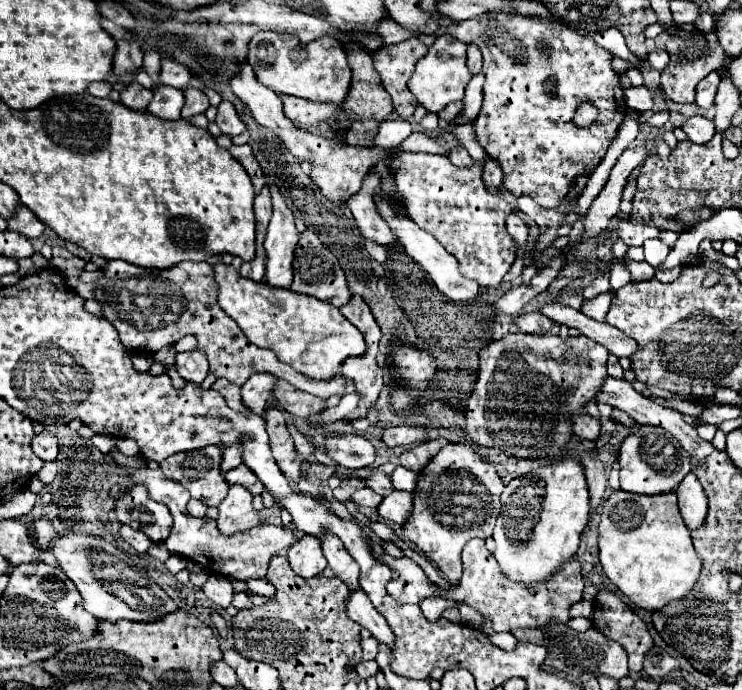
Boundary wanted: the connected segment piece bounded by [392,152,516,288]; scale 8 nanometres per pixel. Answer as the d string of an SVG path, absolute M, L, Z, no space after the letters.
M402 152L392 160L396 196L408 216L430 232L460 262L460 272L484 288L500 288L504 274L516 258L516 244L508 236L504 222L512 212L510 204L490 194L482 182L484 162L468 168L454 166L448 156L426 152Z

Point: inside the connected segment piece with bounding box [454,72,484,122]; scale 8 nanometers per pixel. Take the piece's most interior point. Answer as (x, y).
(473, 100)

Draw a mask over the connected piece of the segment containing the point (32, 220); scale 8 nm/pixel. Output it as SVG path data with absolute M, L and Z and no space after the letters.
M20 206L16 210L16 214L8 222L8 228L14 232L22 232L26 238L38 238L44 232L44 224L26 206Z

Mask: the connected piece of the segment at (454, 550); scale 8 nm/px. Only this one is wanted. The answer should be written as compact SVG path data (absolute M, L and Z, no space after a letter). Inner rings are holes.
M450 442L418 474L414 510L404 524L402 534L444 572L450 584L458 584L462 576L460 552L468 540L486 540L492 536L496 518L502 508L502 504L498 504L502 490L504 482L492 464L484 462L470 446ZM462 494L472 494L472 502L460 500Z

